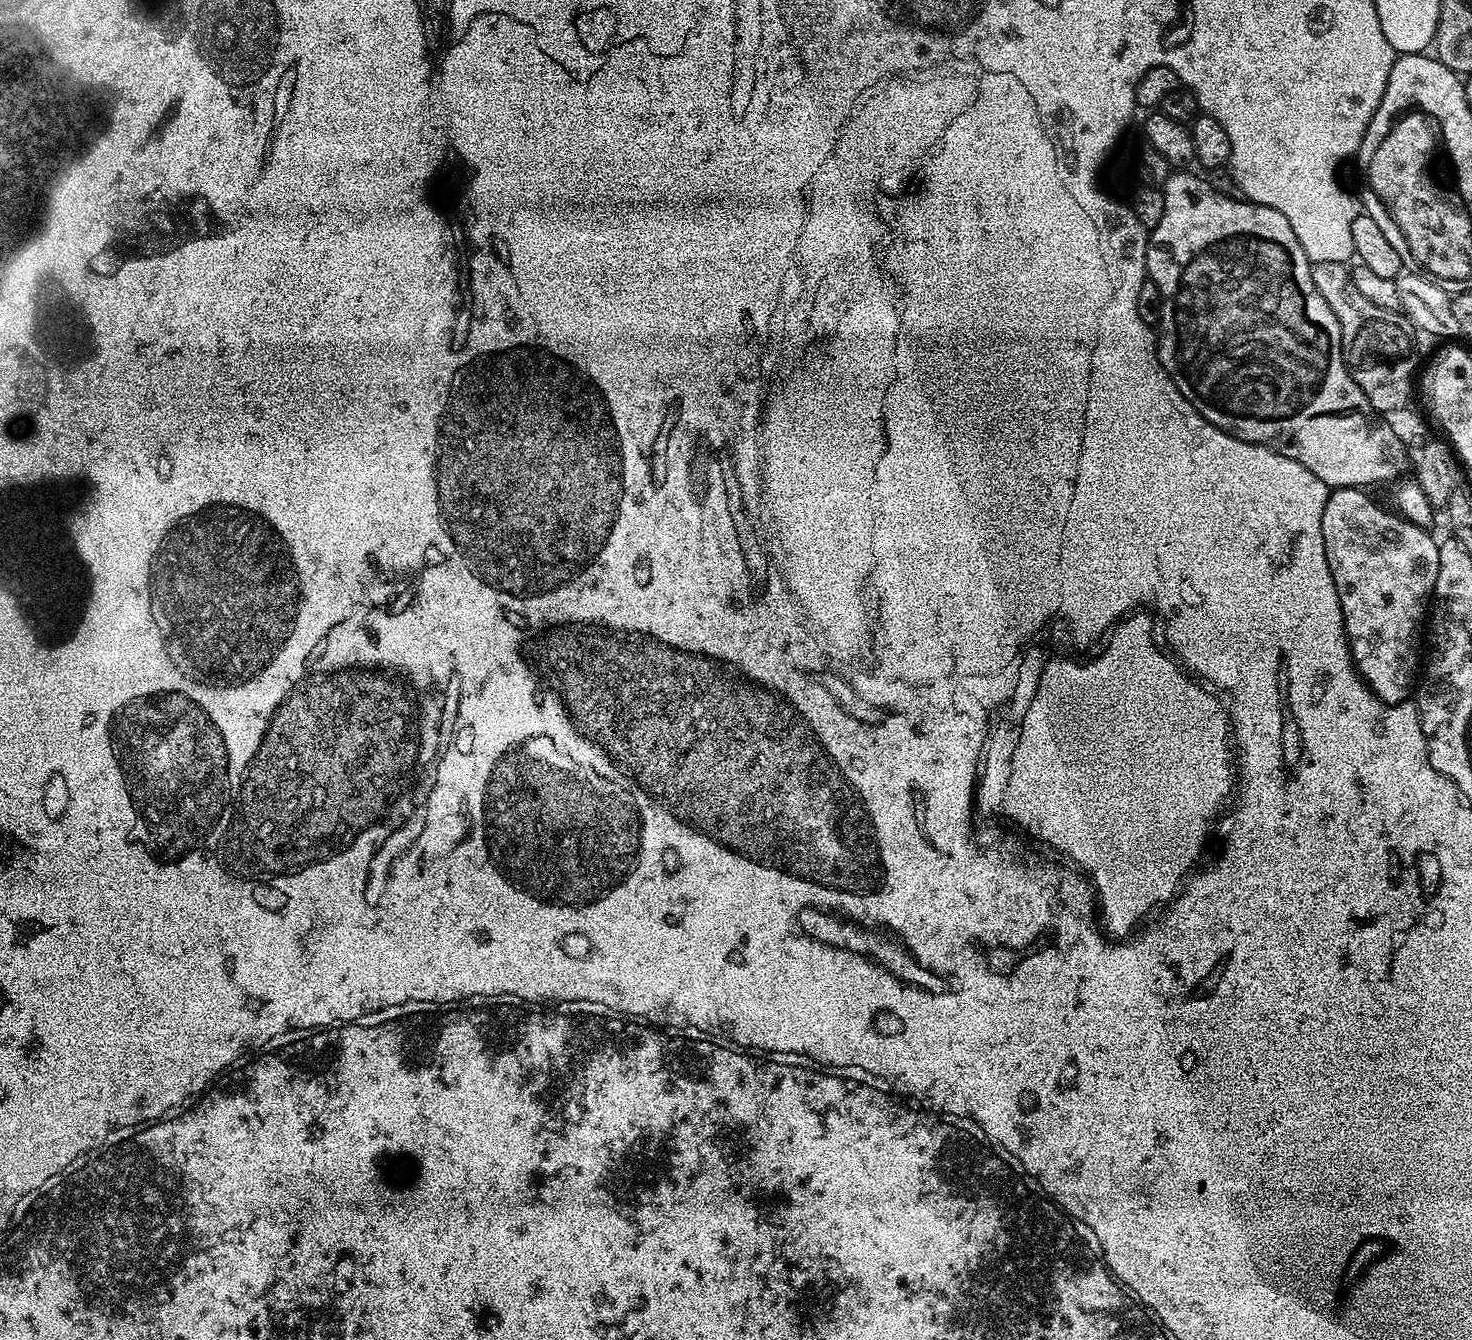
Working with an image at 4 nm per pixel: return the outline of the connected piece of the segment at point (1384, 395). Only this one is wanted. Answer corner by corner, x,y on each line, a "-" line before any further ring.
1318,262
1312,264
1312,277
1314,286
1318,286
1318,294
1326,298
1330,310
1334,310
1334,318
1338,318
1344,366
1352,375
1352,380
1358,386
1358,390
1366,394
1373,413
1383,414
1390,410
1409,407
1411,400
1408,399
1412,396
1412,375
1416,372
1416,352
1412,349
1413,329
1406,323
1405,317
1399,311
1382,310
1382,306
1374,306
1374,302
1368,301
1358,291
1358,286
1354,286
1352,273
1347,263

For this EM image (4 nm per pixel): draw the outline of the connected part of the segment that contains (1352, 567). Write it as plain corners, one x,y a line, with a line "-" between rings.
1338,488
1329,491
1328,501
1326,502
1326,510
1322,510
1322,542
1326,546
1326,562
1330,566
1330,574
1334,578
1334,586
1338,590
1338,602
1342,606
1344,632
1348,636
1348,650
1352,653
1352,662
1356,665
1356,670
1359,672
1361,680
1363,680
1364,683
1368,685
1368,688
1372,691
1373,695
1377,696
1377,698
1382,701
1383,704
1403,704
1409,699
1409,697
1413,695
1414,685
1418,680
1418,660
1416,664
1416,635
1418,635
1420,632
1420,619
1422,619
1423,616
1425,619
1426,616
1426,608
1424,612
1424,603
1426,603
1427,600
1429,603
1430,597
1433,595
1434,589
1436,587
1436,579
1438,578
1438,550
1440,549
1440,545
1435,539
1432,541
1431,535
1433,533
1431,531
1414,526
1410,521
1405,520
1403,516
1397,514
1395,511
1389,510
1389,512
1387,512
1387,510
1384,509
1382,505
1375,504
1375,502
1372,501
1366,493
1367,491
1358,488

